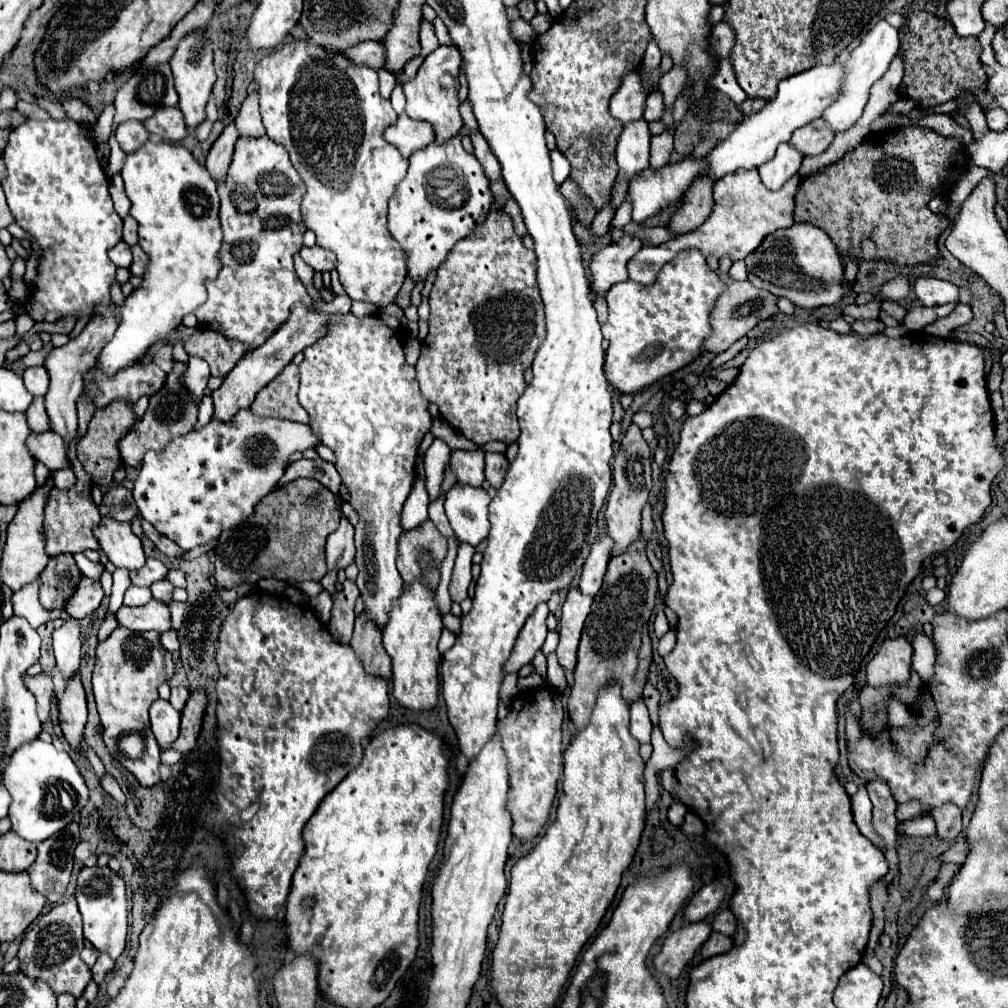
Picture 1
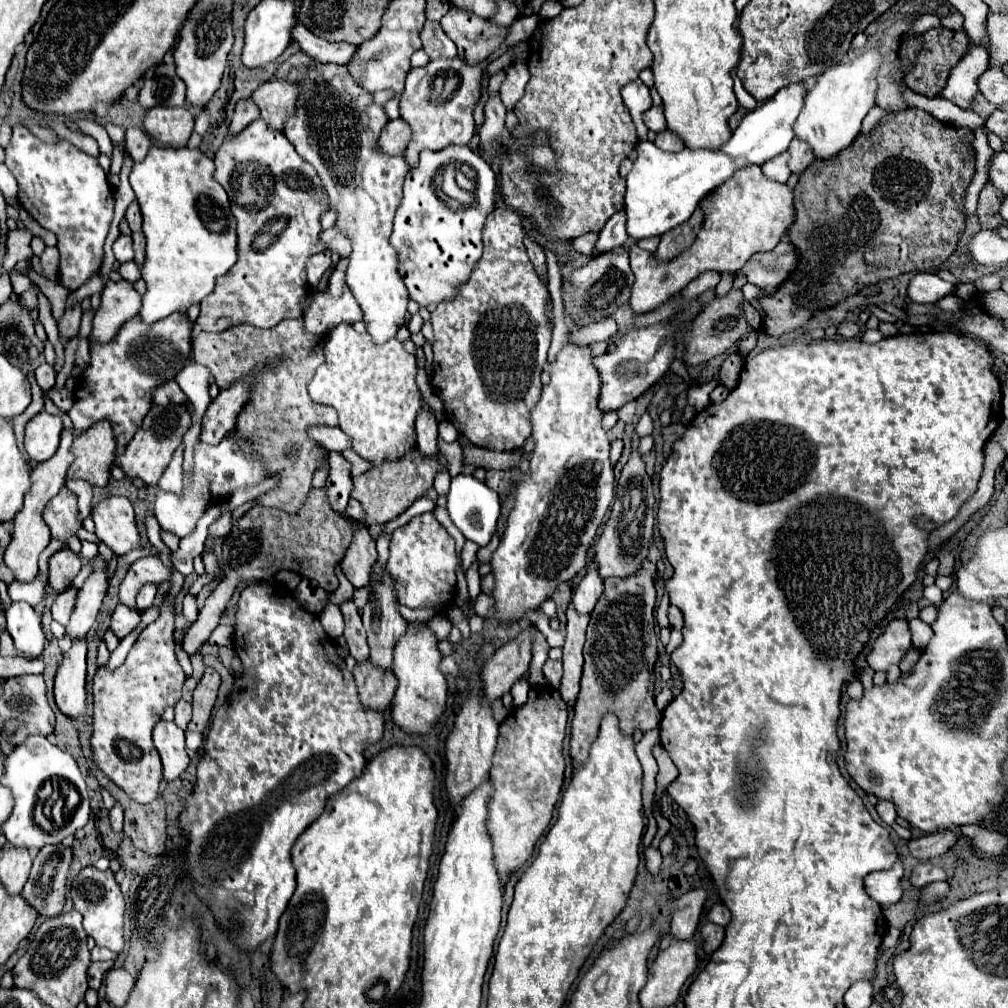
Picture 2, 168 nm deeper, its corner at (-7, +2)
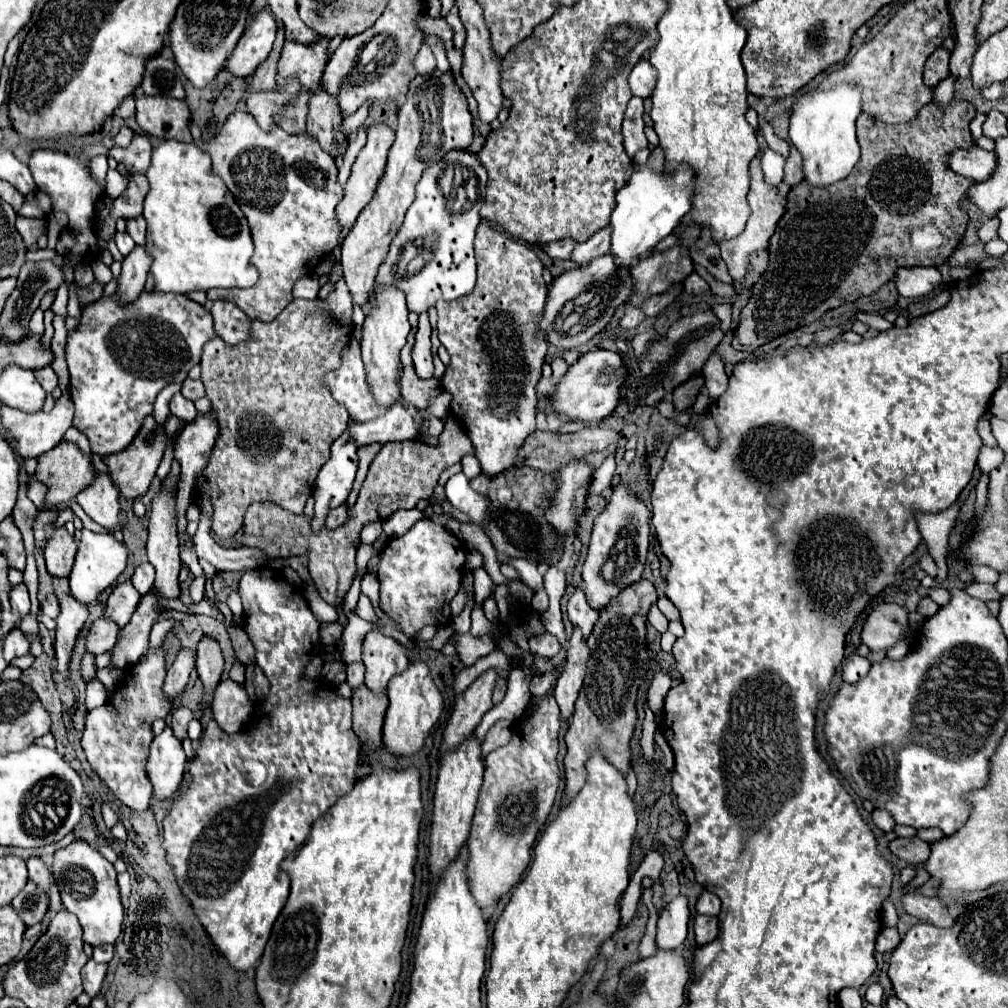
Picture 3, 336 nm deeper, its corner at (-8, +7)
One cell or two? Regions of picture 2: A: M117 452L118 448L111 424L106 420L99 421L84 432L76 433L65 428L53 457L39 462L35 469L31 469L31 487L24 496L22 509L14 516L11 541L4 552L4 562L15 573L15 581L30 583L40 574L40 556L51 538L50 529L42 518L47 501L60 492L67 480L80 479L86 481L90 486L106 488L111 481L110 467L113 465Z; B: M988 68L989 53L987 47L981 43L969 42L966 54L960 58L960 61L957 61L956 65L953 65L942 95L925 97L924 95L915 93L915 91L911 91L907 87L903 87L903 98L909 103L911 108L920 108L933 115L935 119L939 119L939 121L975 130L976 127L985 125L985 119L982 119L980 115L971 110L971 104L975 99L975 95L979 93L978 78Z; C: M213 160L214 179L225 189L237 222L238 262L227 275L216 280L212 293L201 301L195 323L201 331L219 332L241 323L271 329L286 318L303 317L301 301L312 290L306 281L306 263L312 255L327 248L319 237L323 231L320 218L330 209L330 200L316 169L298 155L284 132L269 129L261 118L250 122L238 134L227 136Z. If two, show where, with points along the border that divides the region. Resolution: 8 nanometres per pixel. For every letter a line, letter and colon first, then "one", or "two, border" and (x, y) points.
A: two, border (76, 433), (70, 445), (73, 460), (65, 472), (67, 479)
B: two, border (942, 96), (964, 108), (970, 109)
C: one

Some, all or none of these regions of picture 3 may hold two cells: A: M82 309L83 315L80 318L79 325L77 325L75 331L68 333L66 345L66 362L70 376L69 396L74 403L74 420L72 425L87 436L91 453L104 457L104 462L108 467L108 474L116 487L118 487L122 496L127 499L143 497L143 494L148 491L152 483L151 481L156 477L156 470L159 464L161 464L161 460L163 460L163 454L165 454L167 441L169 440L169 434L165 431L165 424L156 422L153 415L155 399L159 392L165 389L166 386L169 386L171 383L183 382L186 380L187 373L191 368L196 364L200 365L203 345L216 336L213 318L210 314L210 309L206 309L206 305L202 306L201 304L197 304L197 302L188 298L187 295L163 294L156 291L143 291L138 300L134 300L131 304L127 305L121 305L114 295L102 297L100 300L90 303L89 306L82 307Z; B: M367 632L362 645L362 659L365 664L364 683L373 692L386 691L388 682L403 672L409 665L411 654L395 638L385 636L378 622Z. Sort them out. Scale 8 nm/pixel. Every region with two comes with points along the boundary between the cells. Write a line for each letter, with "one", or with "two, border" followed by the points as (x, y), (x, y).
A: two, border (152, 414), (150, 413), (143, 420), (132, 440), (124, 448), (103, 456)
B: one

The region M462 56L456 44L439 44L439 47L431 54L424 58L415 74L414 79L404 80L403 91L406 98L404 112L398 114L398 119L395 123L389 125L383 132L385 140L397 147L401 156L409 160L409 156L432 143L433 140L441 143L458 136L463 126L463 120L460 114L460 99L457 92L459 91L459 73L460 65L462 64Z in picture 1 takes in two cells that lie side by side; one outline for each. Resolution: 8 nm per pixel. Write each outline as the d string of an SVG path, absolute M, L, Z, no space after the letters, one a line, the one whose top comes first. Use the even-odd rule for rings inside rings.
M439 44L439 47L431 54L424 58L422 65L420 65L415 74L414 79L404 80L403 91L406 98L404 113L411 119L428 121L435 129L434 141L441 143L458 136L463 126L463 120L460 114L460 99L458 99L457 92L459 91L459 73L460 65L462 64L462 56L456 44Z
M398 114L395 123L389 125L383 132L385 140L397 147L401 156L409 160L409 156L432 143L435 139L435 129L428 121L411 119L407 114Z

